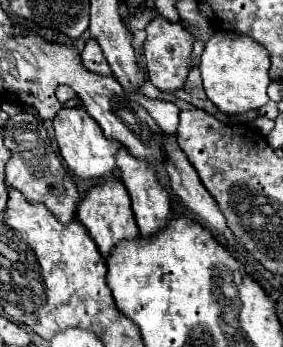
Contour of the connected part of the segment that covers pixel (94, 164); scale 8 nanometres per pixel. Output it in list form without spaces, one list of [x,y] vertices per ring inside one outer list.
[[[62,107],[54,117],[54,135],[58,141],[58,149],[62,159],[66,161],[68,169],[80,177],[80,179],[100,179],[116,173],[114,153],[120,149],[120,143],[116,139],[106,139],[102,127],[90,119],[84,107],[68,109]]]

